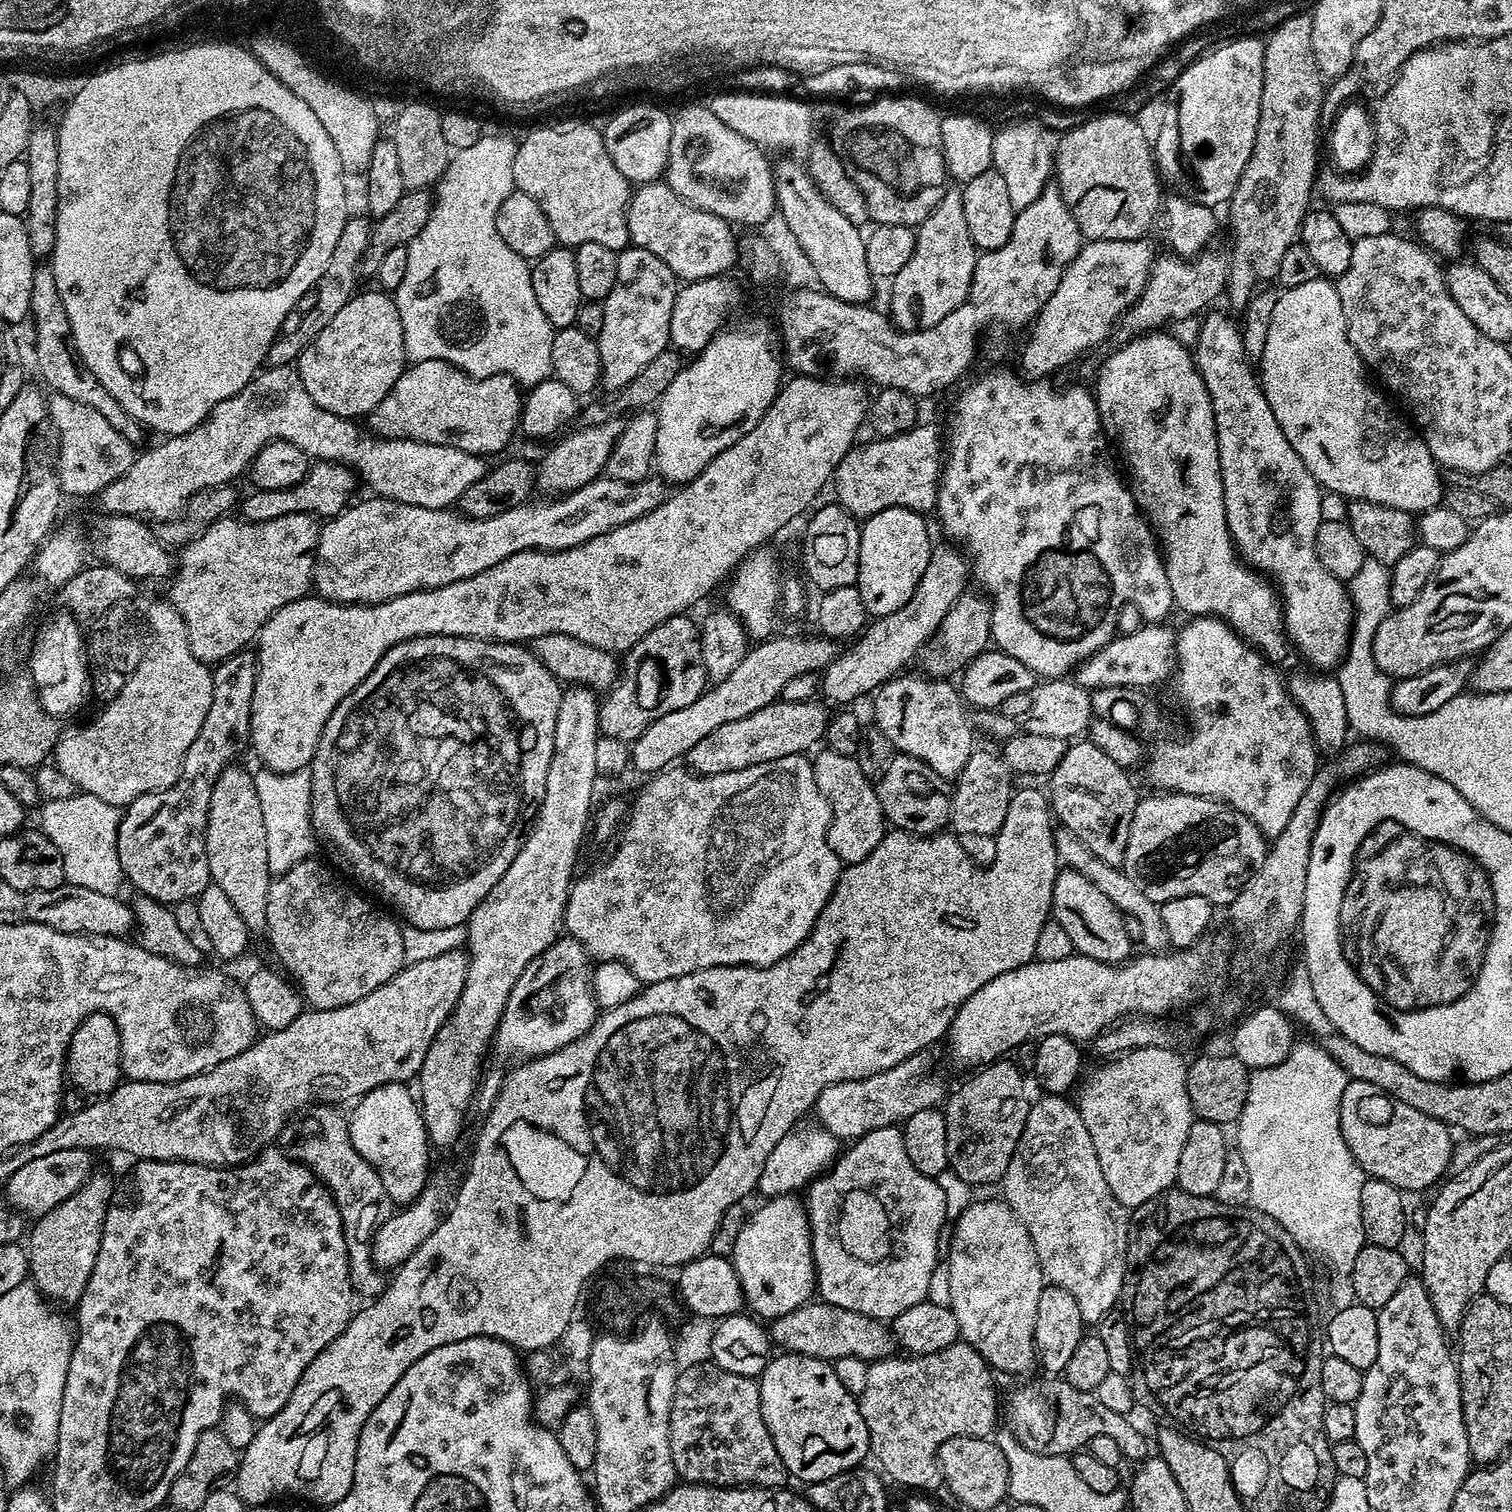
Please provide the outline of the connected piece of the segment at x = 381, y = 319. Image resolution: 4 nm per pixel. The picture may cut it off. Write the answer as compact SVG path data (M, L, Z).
M375 291L354 295L330 326L300 354L298 371L304 389L322 410L335 416L367 417L390 394L406 367L404 327L395 299L383 291Z

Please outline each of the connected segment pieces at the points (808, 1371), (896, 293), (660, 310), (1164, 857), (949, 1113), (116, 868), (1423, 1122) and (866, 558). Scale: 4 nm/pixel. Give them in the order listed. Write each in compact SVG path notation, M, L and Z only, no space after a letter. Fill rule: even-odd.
M796 1352L776 1355L769 1359L768 1365L758 1377L758 1383L762 1418L766 1422L766 1430L770 1430L770 1438L774 1438L774 1446L778 1446L778 1454L782 1454L782 1462L789 1477L796 1479L797 1476L804 1480L805 1485L810 1485L859 1469L859 1464L870 1456L868 1431L862 1418L859 1399L852 1396L846 1386L842 1386L829 1361L799 1356Z
M945 191L942 202L938 202L935 210L919 224L915 234L916 249L909 261L891 277L892 297L886 307L891 323L902 332L934 326L968 299L978 255L970 226L966 224L963 191Z
M629 246L616 257L618 272L610 294L602 301L604 313L600 316L600 336L596 340L596 349L600 355L600 370L608 370L614 374L614 358L648 358L651 362L658 354L670 347L670 314L674 310L674 298L678 291L678 281L673 276L670 266L650 254L650 250L642 250Z
M1164 792L1163 794L1152 794L1156 796L1148 796L1137 803L1134 810L1134 818L1130 828L1130 838L1126 854L1124 855L1123 871L1134 882L1134 886L1138 886L1138 890L1142 890L1142 894L1146 894L1146 898L1150 898L1156 904L1165 904L1170 898L1182 898L1186 894L1198 894L1202 898L1206 898L1213 906L1231 905L1232 899L1240 893L1240 889L1244 884L1256 873L1262 866L1262 862L1266 858L1270 844L1269 841L1260 833L1260 827L1249 818L1246 814L1242 814L1238 809L1230 807L1228 804L1221 804L1219 800L1209 800L1207 796L1191 796L1190 794L1182 794L1181 792Z
M1001 1058L971 1076L960 1088L949 1093L942 1111L947 1124L949 1167L966 1183L978 1186L1003 1179L1032 1102L1028 1100L1025 1073L1015 1061Z
M78 792L75 795L52 800L45 806L40 824L41 831L44 831L58 848L67 883L84 886L107 896L116 896L121 886L124 886L117 852L121 809L88 793Z
M1349 1079L1346 1090L1342 1090L1340 1125L1350 1154L1373 1180L1390 1182L1411 1194L1435 1185L1449 1171L1454 1139L1448 1125L1414 1110L1414 1106L1406 1106L1406 1102L1398 1102L1370 1082Z
M891 508L867 517L860 530L860 553L858 554L858 578L856 587L866 602L869 617L894 614L918 590L922 574L930 562L934 541L928 537L925 517L908 508Z

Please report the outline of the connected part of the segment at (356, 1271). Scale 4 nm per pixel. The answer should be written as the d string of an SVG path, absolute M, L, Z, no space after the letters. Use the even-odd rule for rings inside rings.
M316 1106L316 1108L304 1121L300 1128L308 1132L296 1144L295 1159L301 1164L317 1173L329 1192L332 1193L332 1201L338 1206L340 1217L344 1223L344 1237L348 1243L348 1265L352 1275L352 1287L364 1298L375 1298L384 1293L386 1287L385 1273L377 1269L372 1263L372 1253L369 1245L372 1242L372 1233L380 1229L380 1224L386 1222L392 1216L394 1205L390 1194L386 1194L386 1186L382 1186L382 1178L354 1150L354 1142L350 1142L350 1130L348 1129L348 1116L340 1113L336 1106Z

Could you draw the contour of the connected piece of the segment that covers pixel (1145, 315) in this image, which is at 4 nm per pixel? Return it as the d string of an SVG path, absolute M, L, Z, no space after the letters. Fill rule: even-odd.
M1205 250L1192 259L1175 254L1161 255L1152 267L1144 293L1119 321L1119 331L1124 331L1125 337L1135 338L1145 332L1163 329L1171 320L1184 320L1195 312L1203 313L1209 307L1207 304L1225 291L1228 278L1229 257L1212 251Z

